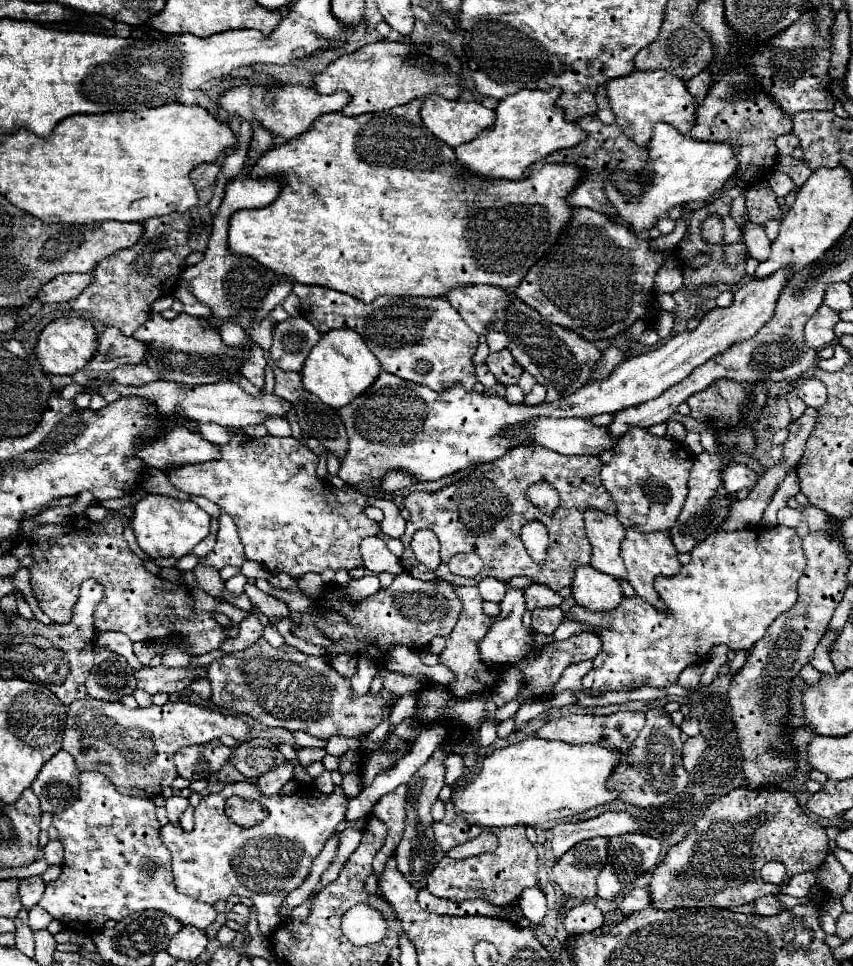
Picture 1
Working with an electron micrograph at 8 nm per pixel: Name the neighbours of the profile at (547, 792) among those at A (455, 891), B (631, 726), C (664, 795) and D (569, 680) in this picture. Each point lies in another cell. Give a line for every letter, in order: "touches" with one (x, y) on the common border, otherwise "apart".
A: touches (507, 825)
B: touches (582, 744)
C: touches (612, 773)
D: apart

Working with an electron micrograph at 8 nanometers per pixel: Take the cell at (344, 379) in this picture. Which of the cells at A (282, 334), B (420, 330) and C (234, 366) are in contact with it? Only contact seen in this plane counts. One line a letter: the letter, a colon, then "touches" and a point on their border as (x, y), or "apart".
A: touches (309, 353)
B: touches (362, 339)
C: apart

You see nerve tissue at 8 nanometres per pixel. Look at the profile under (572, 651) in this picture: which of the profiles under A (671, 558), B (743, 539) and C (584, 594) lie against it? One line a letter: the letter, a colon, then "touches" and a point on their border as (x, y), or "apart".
A: apart
B: touches (601, 644)
C: apart

